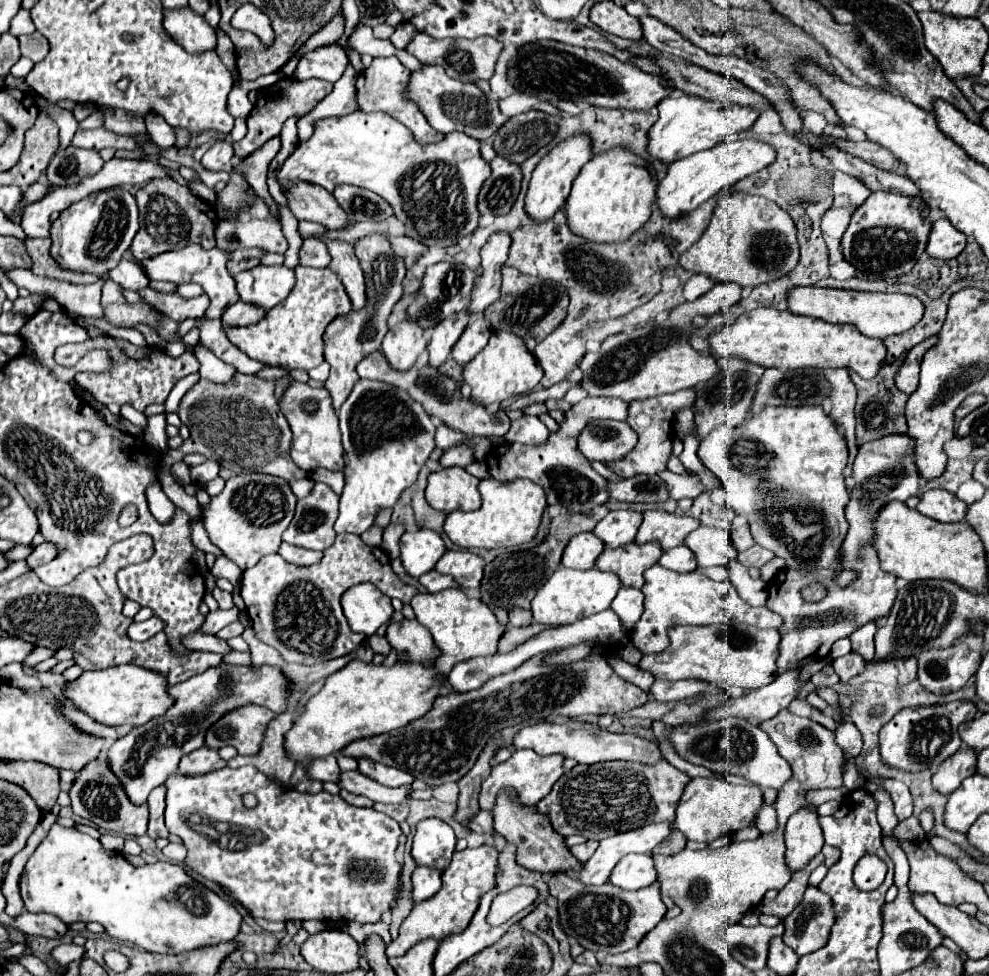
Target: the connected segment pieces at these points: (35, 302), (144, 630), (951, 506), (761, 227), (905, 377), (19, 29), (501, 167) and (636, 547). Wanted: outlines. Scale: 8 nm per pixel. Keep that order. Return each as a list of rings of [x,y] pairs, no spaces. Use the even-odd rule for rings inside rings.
[[[31,294],[27,298],[17,298],[13,302],[13,312],[25,312],[27,316],[33,316],[39,310],[41,300],[43,300],[43,296],[35,296],[35,294]]]
[[[155,616],[145,620],[145,622],[133,622],[129,628],[127,628],[127,638],[135,640],[135,642],[143,642],[143,640],[149,640],[151,636],[155,636],[157,632],[163,630],[163,620],[157,620]]]
[[[929,490],[923,494],[917,510],[937,522],[961,522],[967,514],[967,504],[947,490]]]
[[[743,192],[719,198],[703,236],[679,256],[679,266],[705,274],[713,282],[735,282],[741,288],[755,288],[789,274],[799,262],[797,230],[791,216],[775,202]]]
[[[931,336],[931,338],[923,340],[921,344],[913,346],[913,348],[907,352],[903,364],[899,366],[899,370],[897,370],[897,374],[895,374],[895,386],[897,386],[901,392],[905,392],[907,396],[909,396],[913,390],[917,390],[917,386],[919,386],[919,364],[921,364],[921,358],[923,358],[923,354],[925,354],[935,342],[937,342],[937,336]]]
[[[21,8],[21,12],[17,12],[17,16],[13,18],[13,24],[11,24],[11,30],[9,30],[9,32],[11,32],[13,36],[21,36],[21,34],[33,34],[35,30],[37,30],[37,28],[35,28],[29,12]]]
[[[495,156],[489,166],[491,178],[479,190],[477,208],[481,214],[507,214],[519,194],[521,168],[517,164],[509,164],[501,156]]]
[[[629,542],[621,548],[615,548],[615,550],[607,548],[597,558],[595,566],[599,570],[615,572],[621,578],[623,586],[641,588],[643,586],[643,572],[647,568],[651,568],[653,564],[657,564],[661,554],[663,554],[663,550],[655,542],[647,542],[647,544]]]

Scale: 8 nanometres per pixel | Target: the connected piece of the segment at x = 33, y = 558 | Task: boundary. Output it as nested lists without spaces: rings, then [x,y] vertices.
[[[43,542],[41,546],[37,546],[33,550],[33,554],[27,558],[27,564],[29,568],[35,568],[35,566],[41,566],[41,564],[47,564],[51,562],[53,558],[59,556],[59,548],[55,544],[49,544],[49,542]]]

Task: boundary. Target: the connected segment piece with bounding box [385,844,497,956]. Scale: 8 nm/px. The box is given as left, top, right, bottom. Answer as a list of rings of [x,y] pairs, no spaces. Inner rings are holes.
[[[483,844],[479,848],[465,848],[463,852],[455,852],[451,864],[443,872],[441,890],[435,896],[431,896],[429,900],[425,900],[413,908],[409,918],[401,924],[399,936],[387,946],[385,954],[387,956],[401,956],[413,944],[417,944],[425,938],[443,940],[449,934],[457,934],[457,932],[465,930],[479,906],[481,896],[497,886],[495,876],[497,876],[497,850],[493,846]]]

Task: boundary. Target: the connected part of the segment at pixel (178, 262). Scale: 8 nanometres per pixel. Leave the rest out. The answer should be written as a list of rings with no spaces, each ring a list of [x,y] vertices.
[[[189,244],[181,250],[171,250],[171,252],[163,252],[159,256],[153,256],[153,258],[145,258],[145,260],[135,260],[131,254],[125,254],[127,260],[133,260],[137,262],[149,282],[173,282],[175,286],[183,284],[183,282],[197,282],[205,288],[207,296],[209,296],[210,305],[205,318],[221,318],[225,308],[229,308],[229,304],[233,304],[233,300],[239,300],[239,294],[235,290],[235,280],[233,278],[227,278],[227,268],[225,268],[225,262],[227,262],[227,254],[221,252],[219,248],[213,248],[213,250],[203,250],[199,244]]]

